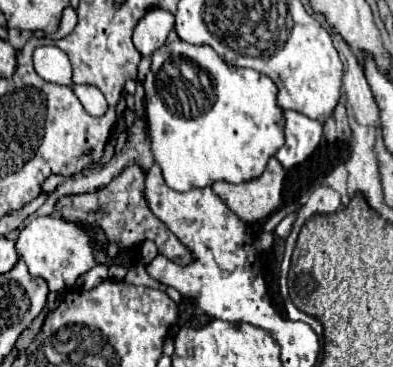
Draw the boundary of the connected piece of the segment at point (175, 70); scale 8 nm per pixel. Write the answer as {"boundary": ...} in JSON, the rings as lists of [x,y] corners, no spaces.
{"boundary":[[[182,40],[164,44],[152,54],[152,68],[144,80],[144,90],[152,154],[162,168],[166,184],[176,192],[212,186],[218,180],[232,184],[254,180],[264,172],[268,158],[284,144],[284,120],[276,104],[274,82],[256,70],[224,64],[210,46],[198,48]]]}

